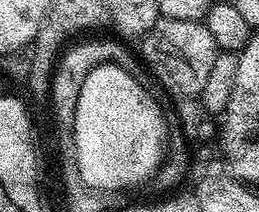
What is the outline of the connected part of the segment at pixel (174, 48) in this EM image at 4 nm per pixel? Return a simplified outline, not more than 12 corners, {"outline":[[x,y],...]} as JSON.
{"outline":[[161,18],[138,52],[166,91],[199,97],[218,55],[199,20]]}

